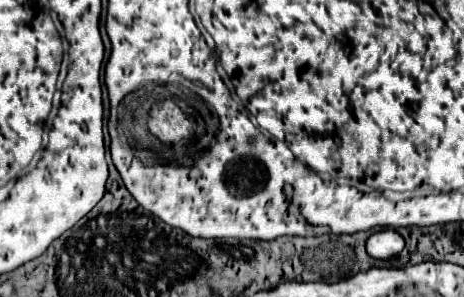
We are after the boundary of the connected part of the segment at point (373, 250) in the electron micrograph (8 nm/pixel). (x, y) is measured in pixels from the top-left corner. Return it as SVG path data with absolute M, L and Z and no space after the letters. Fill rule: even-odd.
M393 229L379 231L367 239L367 253L373 259L391 259L391 257L399 255L403 251L403 247L405 247L403 237Z

